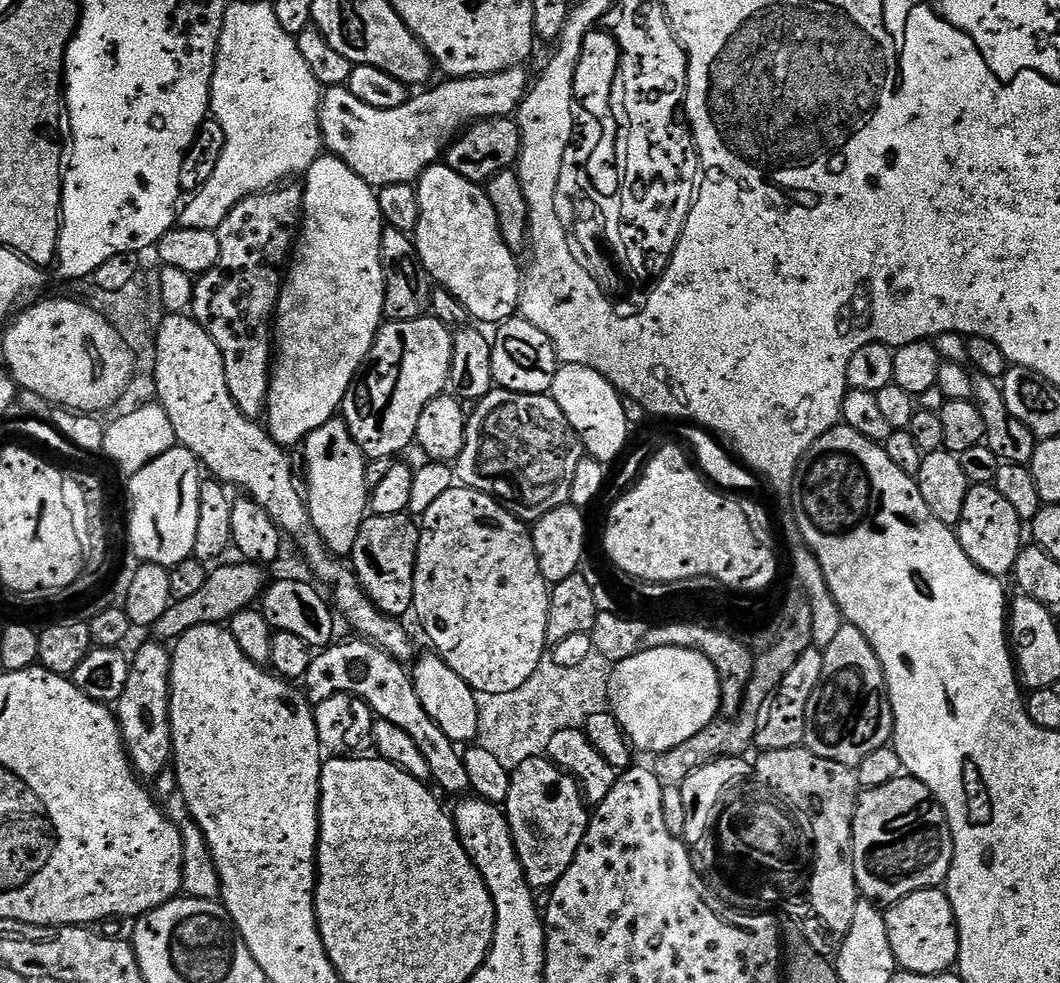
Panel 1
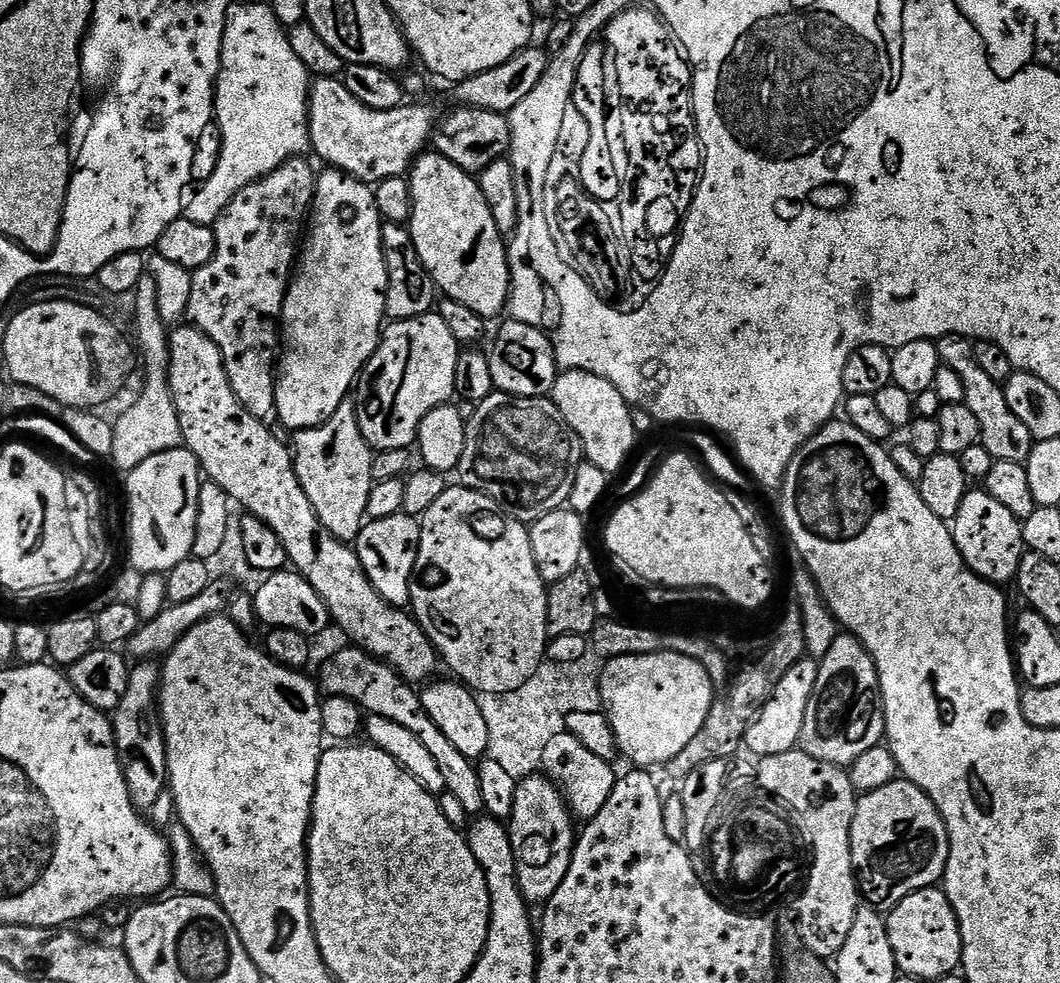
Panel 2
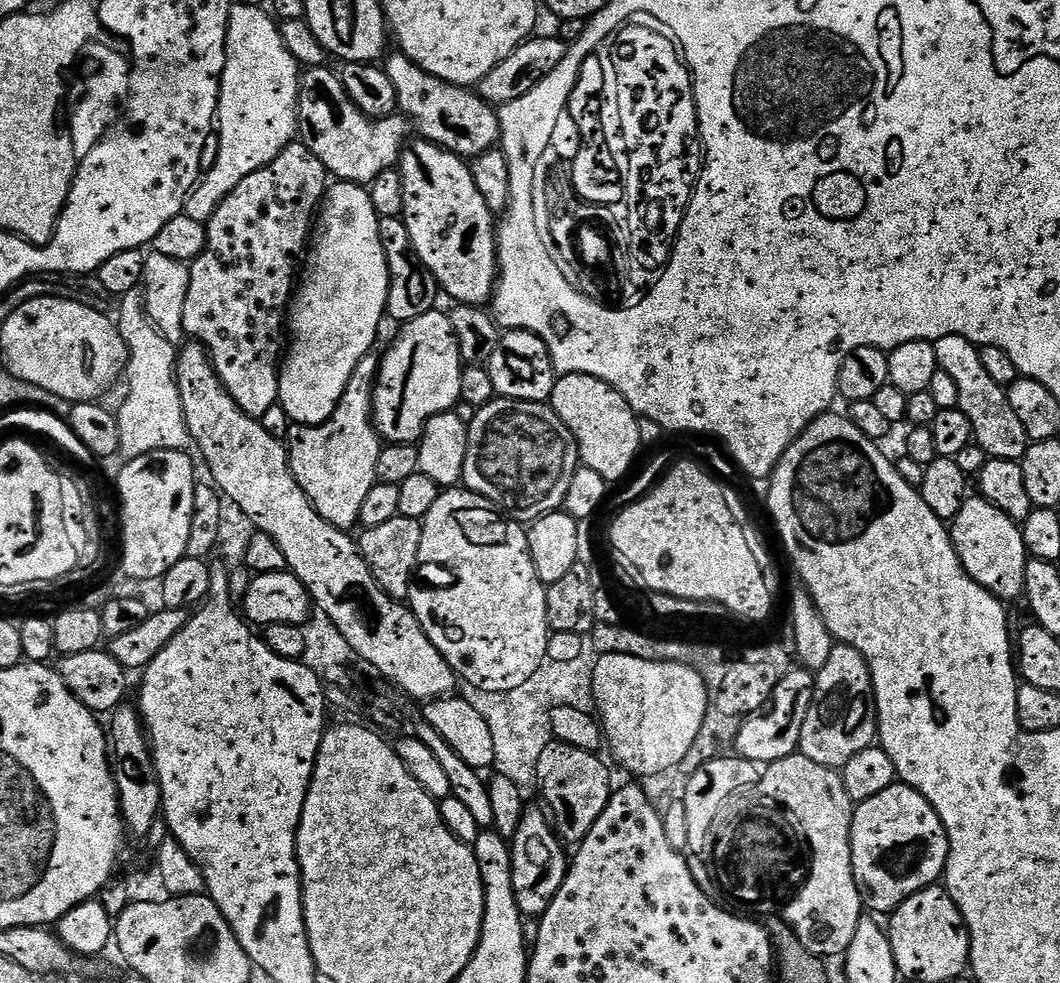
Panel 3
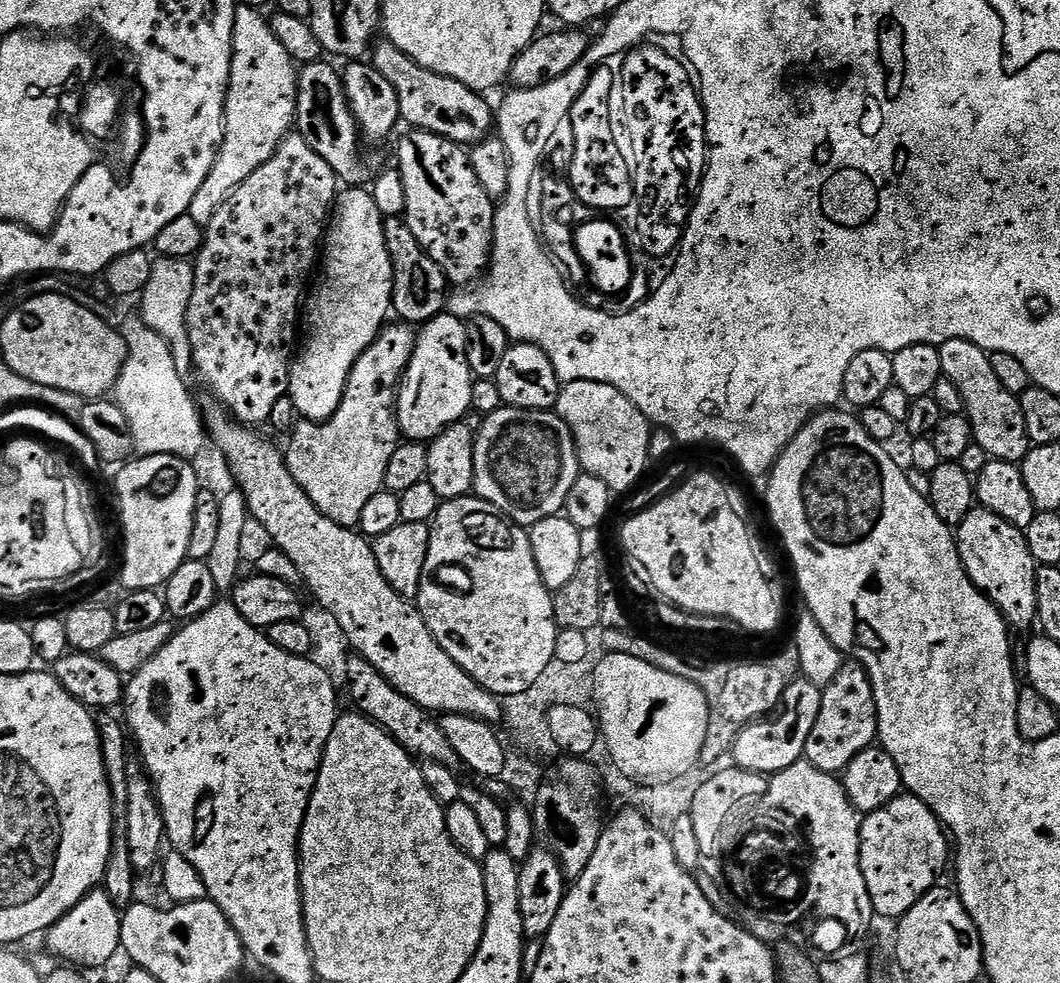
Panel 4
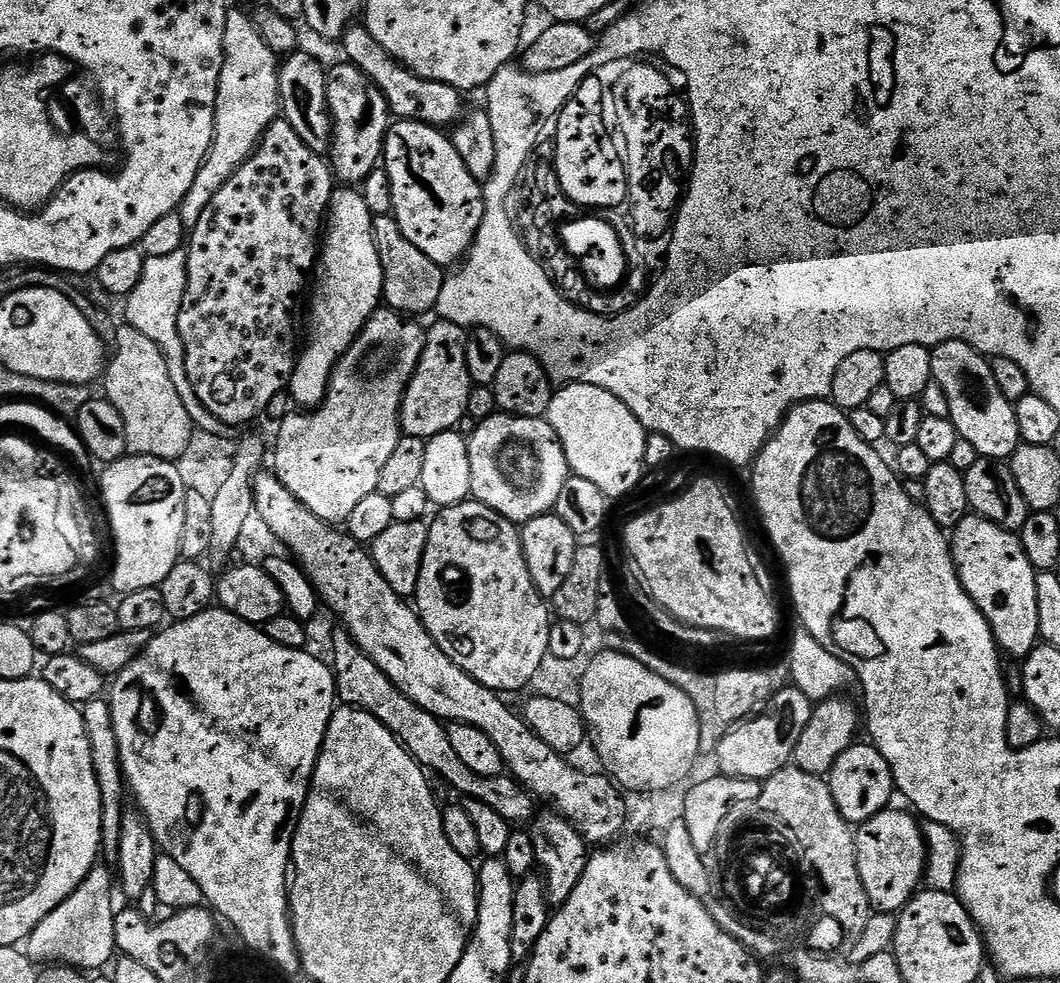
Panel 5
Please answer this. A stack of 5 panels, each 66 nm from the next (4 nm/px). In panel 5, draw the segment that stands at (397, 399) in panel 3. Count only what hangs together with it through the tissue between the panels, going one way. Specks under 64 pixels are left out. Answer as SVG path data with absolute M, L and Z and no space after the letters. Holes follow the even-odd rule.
M437 319L435 323L432 329L430 327L427 329L424 338L424 353L414 370L412 381L408 383L408 389L404 392L404 401L400 407L400 427L403 435L417 436L425 442L431 436L451 432L457 427L459 419L468 411L468 399L474 387L466 366L468 332L449 320Z

